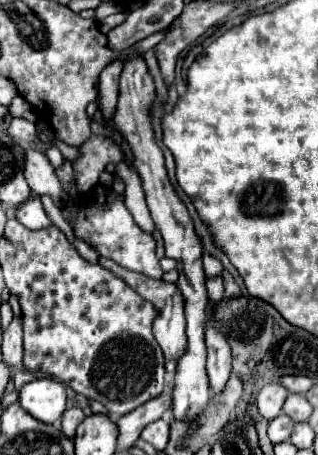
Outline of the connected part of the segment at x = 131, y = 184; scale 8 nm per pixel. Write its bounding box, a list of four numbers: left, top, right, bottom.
[116,161,154,233]

